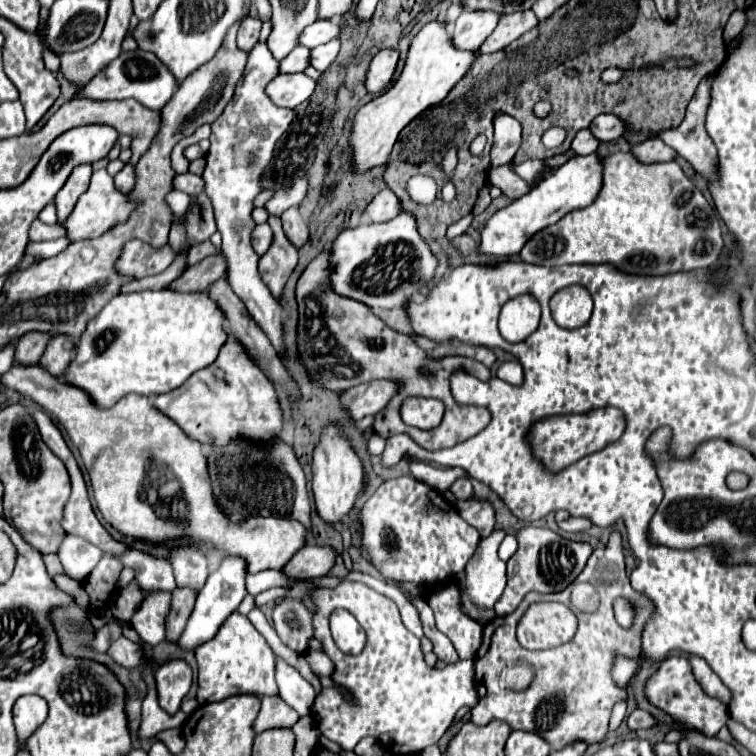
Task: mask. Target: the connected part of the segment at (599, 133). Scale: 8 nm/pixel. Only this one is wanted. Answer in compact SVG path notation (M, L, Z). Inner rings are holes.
M601 114L589 124L589 130L593 136L597 136L599 142L611 142L611 140L623 138L625 124L621 124L621 120L617 120L615 116Z

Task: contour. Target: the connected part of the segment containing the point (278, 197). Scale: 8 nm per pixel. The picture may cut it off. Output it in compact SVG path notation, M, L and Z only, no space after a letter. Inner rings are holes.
M301 178L289 188L279 188L273 194L273 198L265 204L265 210L269 212L269 216L281 216L287 208L299 206L303 196L305 196L305 192L307 192L307 180Z

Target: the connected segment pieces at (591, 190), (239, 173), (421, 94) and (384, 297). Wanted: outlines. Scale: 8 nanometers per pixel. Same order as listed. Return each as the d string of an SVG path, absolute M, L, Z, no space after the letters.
M595 154L589 156L577 156L569 160L569 164L563 164L559 170L549 174L539 186L535 186L529 194L513 200L509 206L497 210L485 228L481 230L481 244L477 248L479 254L491 256L495 260L509 258L513 254L519 254L525 242L539 230L559 222L565 214L571 210L579 210L589 206L601 190L601 158Z
M257 42L249 52L249 62L243 78L239 80L235 94L223 114L211 124L211 148L205 154L207 166L203 172L205 192L213 202L217 228L223 234L223 254L229 266L229 282L231 288L241 296L249 314L261 324L277 354L283 358L285 346L281 338L281 306L271 296L269 288L261 282L257 272L259 256L251 248L251 230L255 222L251 220L253 200L261 192L261 172L265 164L269 164L269 156L273 156L273 148L277 140L285 134L293 120L293 110L273 106L269 96L265 96L265 84L277 76L277 62L267 48L267 42Z
M435 20L425 24L411 40L405 68L401 76L395 80L395 84L385 94L363 104L353 118L353 128L349 136L353 172L363 174L369 172L371 168L385 166L391 148L397 142L399 132L413 118L417 118L425 108L439 104L449 94L449 90L457 84L457 80L465 76L473 60L475 60L475 52L457 52L453 48L443 22Z
M409 212L385 224L347 228L329 246L329 284L333 292L369 308L403 308L415 288L433 278L435 266L437 258L419 236Z

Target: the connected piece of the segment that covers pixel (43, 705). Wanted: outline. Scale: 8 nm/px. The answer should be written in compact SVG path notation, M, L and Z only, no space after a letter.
M23 696L13 706L13 722L17 730L17 740L21 744L47 720L47 702L41 696Z

